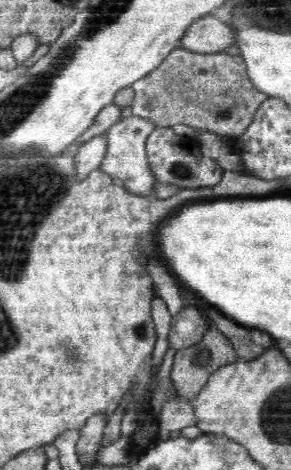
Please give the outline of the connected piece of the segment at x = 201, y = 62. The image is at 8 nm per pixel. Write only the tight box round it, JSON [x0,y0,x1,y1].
[131,48,269,137]

